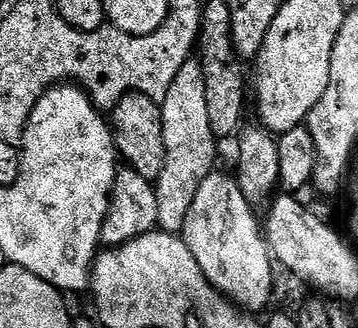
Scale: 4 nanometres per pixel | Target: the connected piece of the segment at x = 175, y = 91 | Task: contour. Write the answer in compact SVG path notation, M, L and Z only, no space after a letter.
M190 58L175 77L175 82L167 90L164 100L160 101L163 118L163 142L165 143L165 161L159 178L155 181L157 201L159 202L159 218L157 228L163 232L180 233L187 218L187 210L191 210L191 202L195 202L195 194L199 194L199 186L215 171L213 164L217 160L217 144L219 137L211 130L211 118L207 114L207 86L203 78L200 59Z

